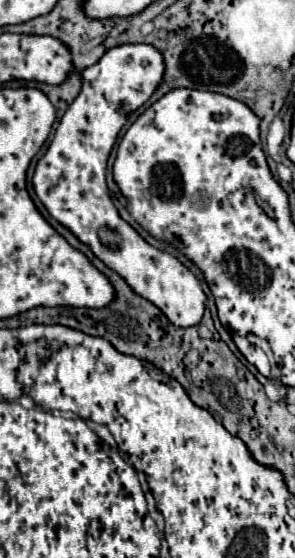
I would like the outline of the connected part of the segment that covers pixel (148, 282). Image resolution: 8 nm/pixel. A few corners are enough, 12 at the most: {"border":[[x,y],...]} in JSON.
{"border":[[119,44],[39,158],[47,212],[171,324],[205,292],[147,244],[105,182],[123,114],[165,74],[151,44]]}

